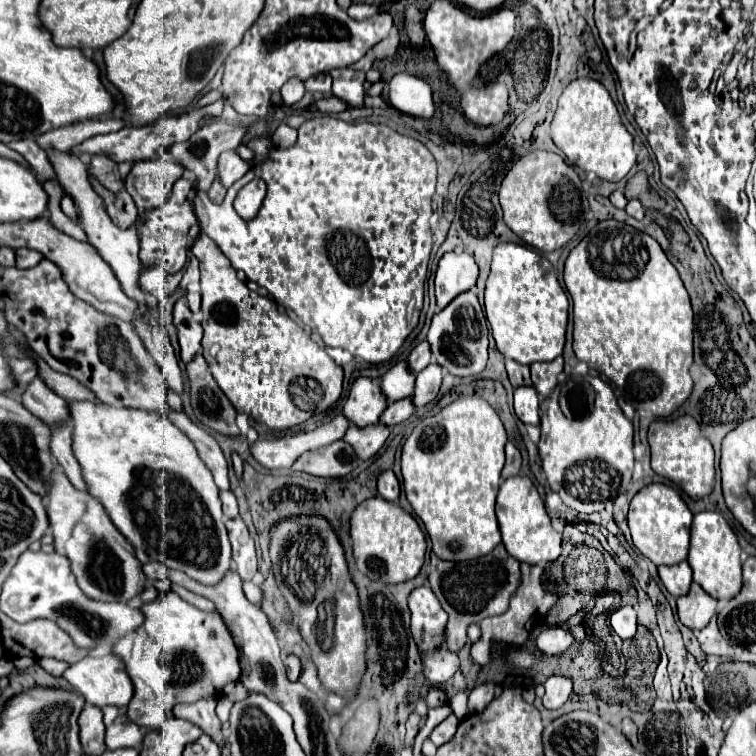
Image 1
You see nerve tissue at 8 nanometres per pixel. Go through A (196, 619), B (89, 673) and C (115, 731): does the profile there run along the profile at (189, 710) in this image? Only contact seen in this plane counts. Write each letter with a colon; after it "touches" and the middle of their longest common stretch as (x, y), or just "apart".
A: touches (191, 702)
B: apart
C: apart

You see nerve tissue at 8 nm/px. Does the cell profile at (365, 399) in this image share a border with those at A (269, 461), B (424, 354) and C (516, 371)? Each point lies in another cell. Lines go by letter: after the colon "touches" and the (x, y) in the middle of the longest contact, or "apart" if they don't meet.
A: touches (345, 418)
B: apart
C: apart

